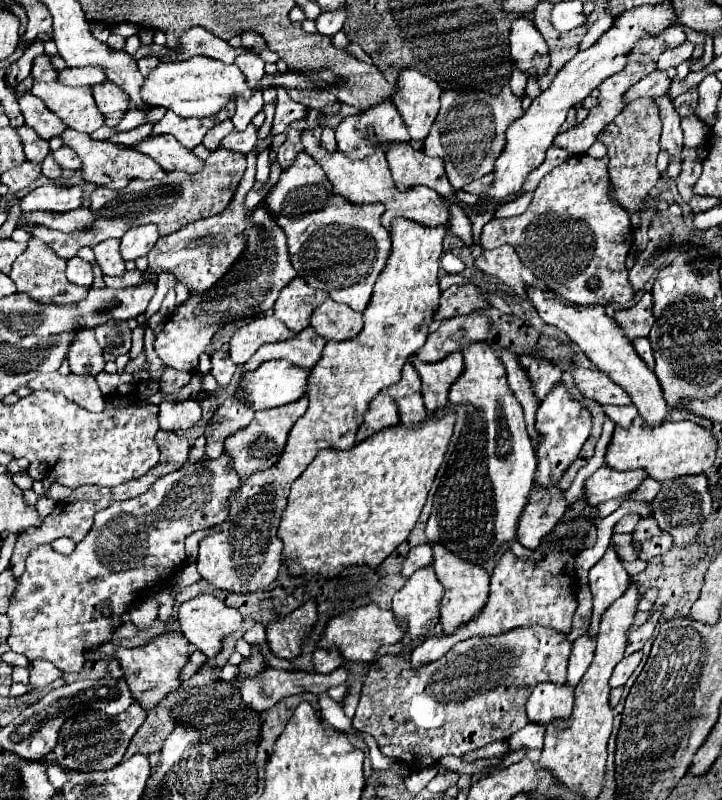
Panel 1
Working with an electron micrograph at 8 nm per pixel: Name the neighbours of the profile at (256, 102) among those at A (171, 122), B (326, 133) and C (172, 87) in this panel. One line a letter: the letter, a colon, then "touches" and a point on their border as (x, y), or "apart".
A: touches (234, 109)
B: apart
C: touches (244, 99)

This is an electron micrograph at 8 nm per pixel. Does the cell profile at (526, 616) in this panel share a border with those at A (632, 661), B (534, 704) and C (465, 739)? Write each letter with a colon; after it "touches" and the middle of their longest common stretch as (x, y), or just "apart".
A: apart
B: apart
C: touches (487, 635)

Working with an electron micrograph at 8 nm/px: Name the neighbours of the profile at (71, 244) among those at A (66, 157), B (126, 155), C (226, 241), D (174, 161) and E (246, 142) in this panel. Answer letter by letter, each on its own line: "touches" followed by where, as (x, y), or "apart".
A: apart
B: touches (130, 180)
C: touches (190, 223)
D: touches (186, 170)
E: touches (233, 149)

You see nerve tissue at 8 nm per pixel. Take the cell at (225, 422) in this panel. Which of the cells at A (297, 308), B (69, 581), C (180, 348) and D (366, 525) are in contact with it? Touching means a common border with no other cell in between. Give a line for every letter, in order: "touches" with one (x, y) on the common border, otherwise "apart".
A: apart
B: touches (217, 457)
C: apart
D: apart

